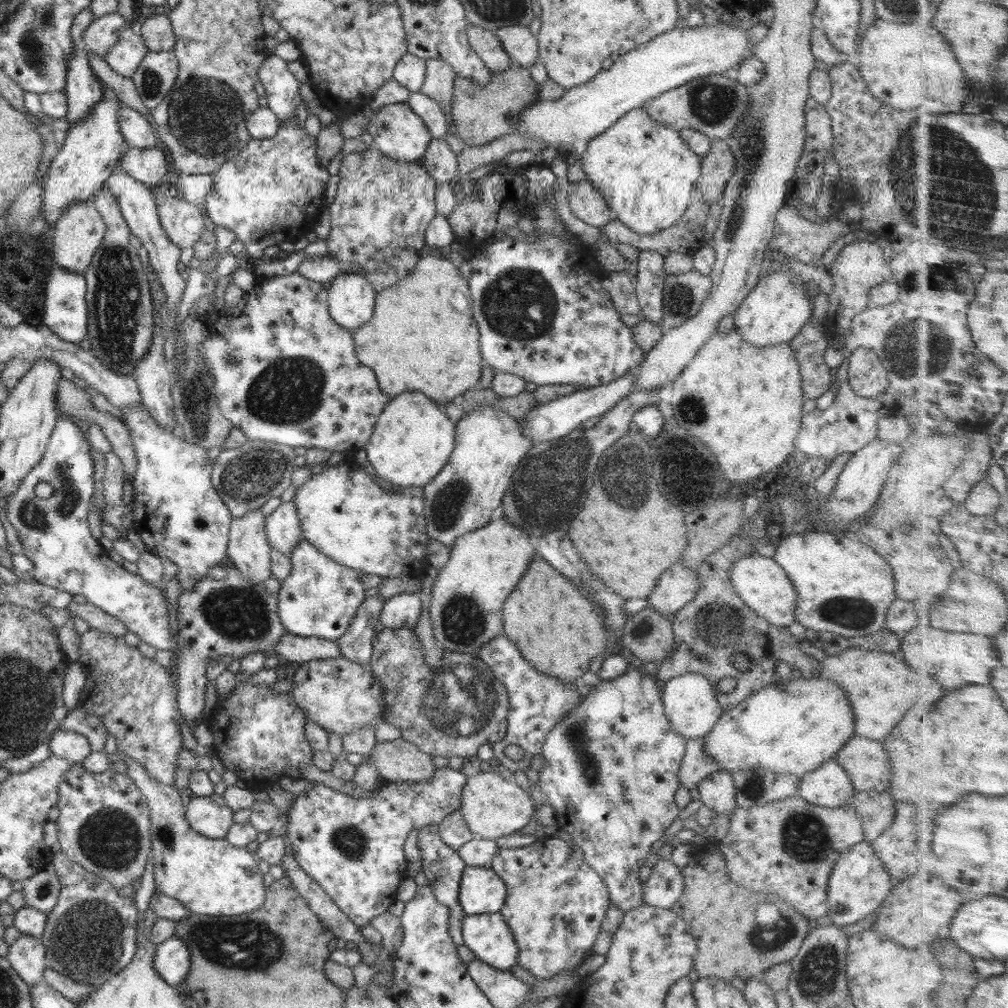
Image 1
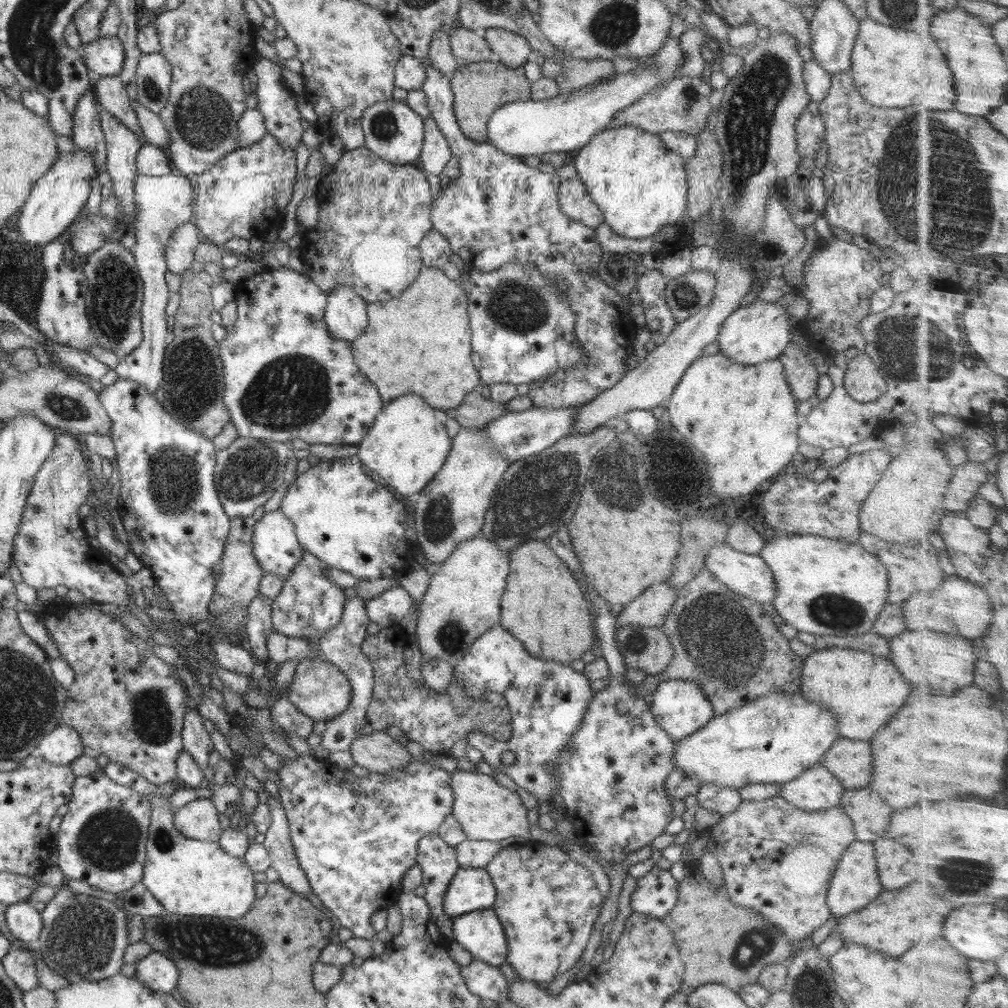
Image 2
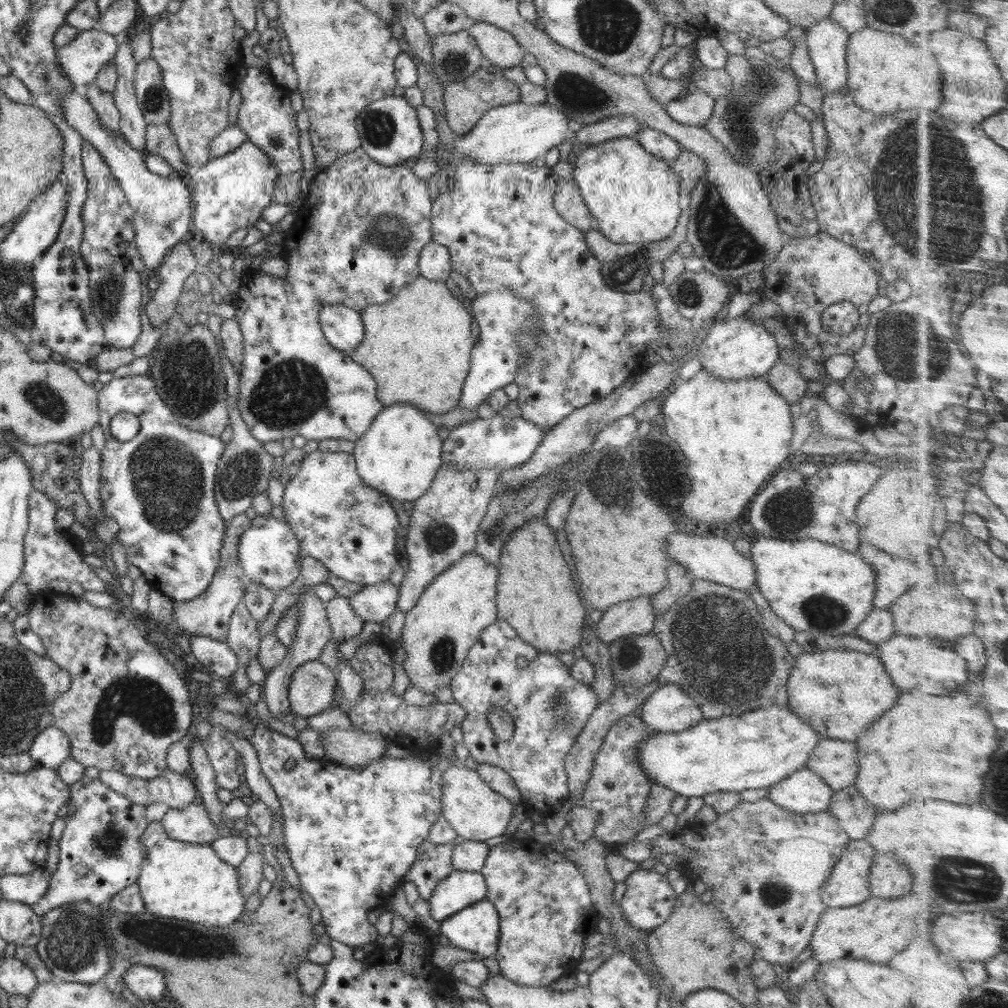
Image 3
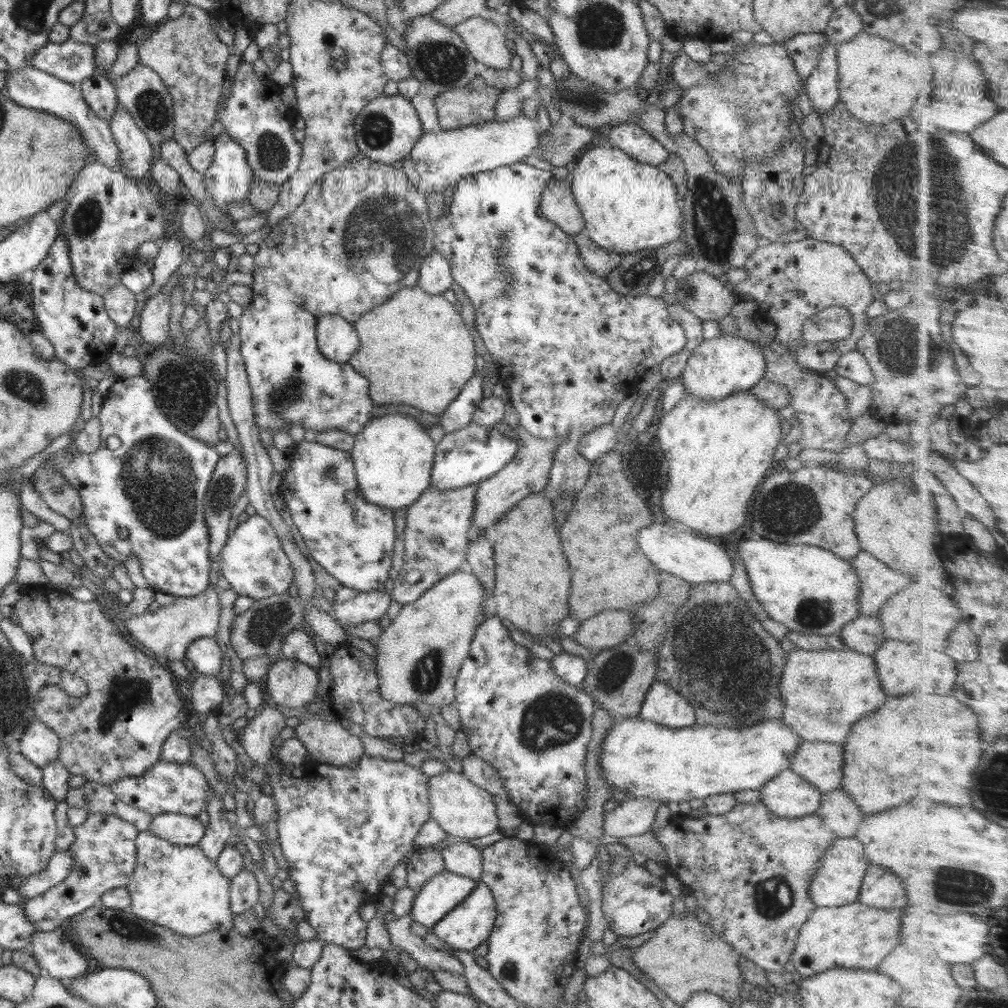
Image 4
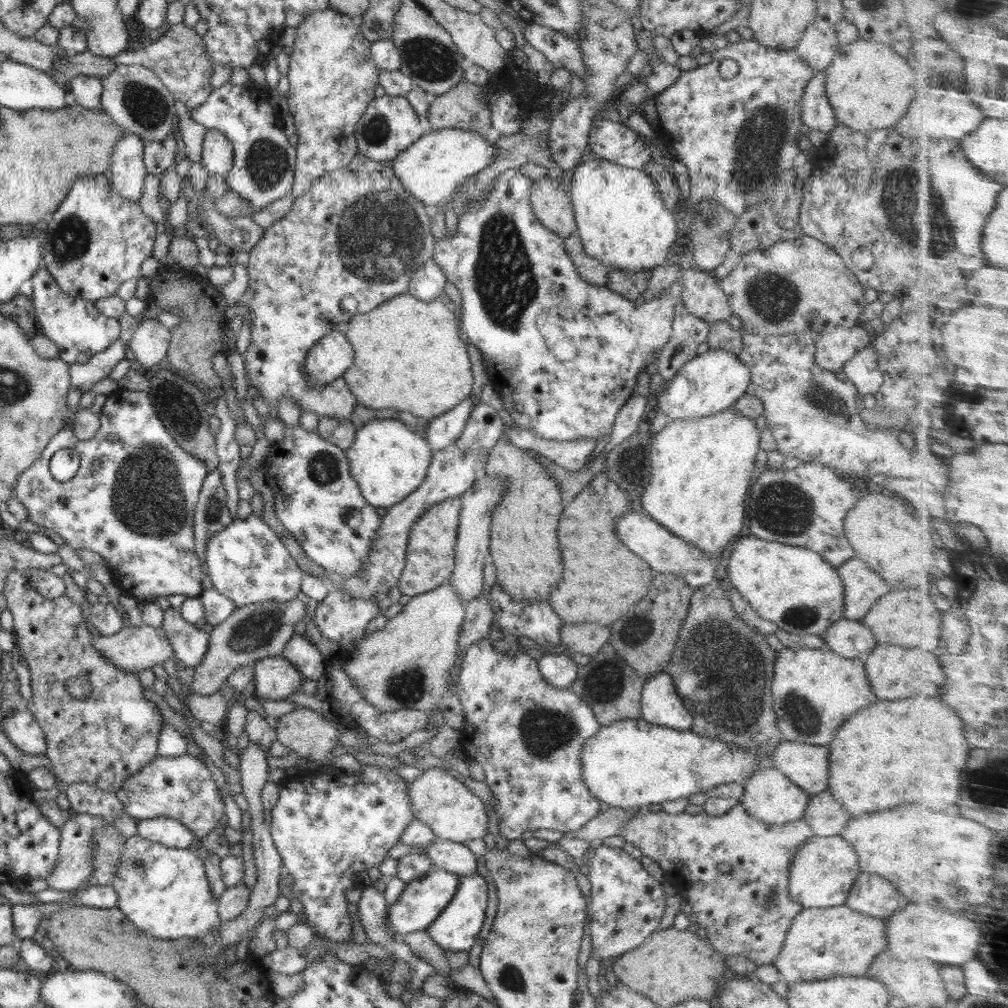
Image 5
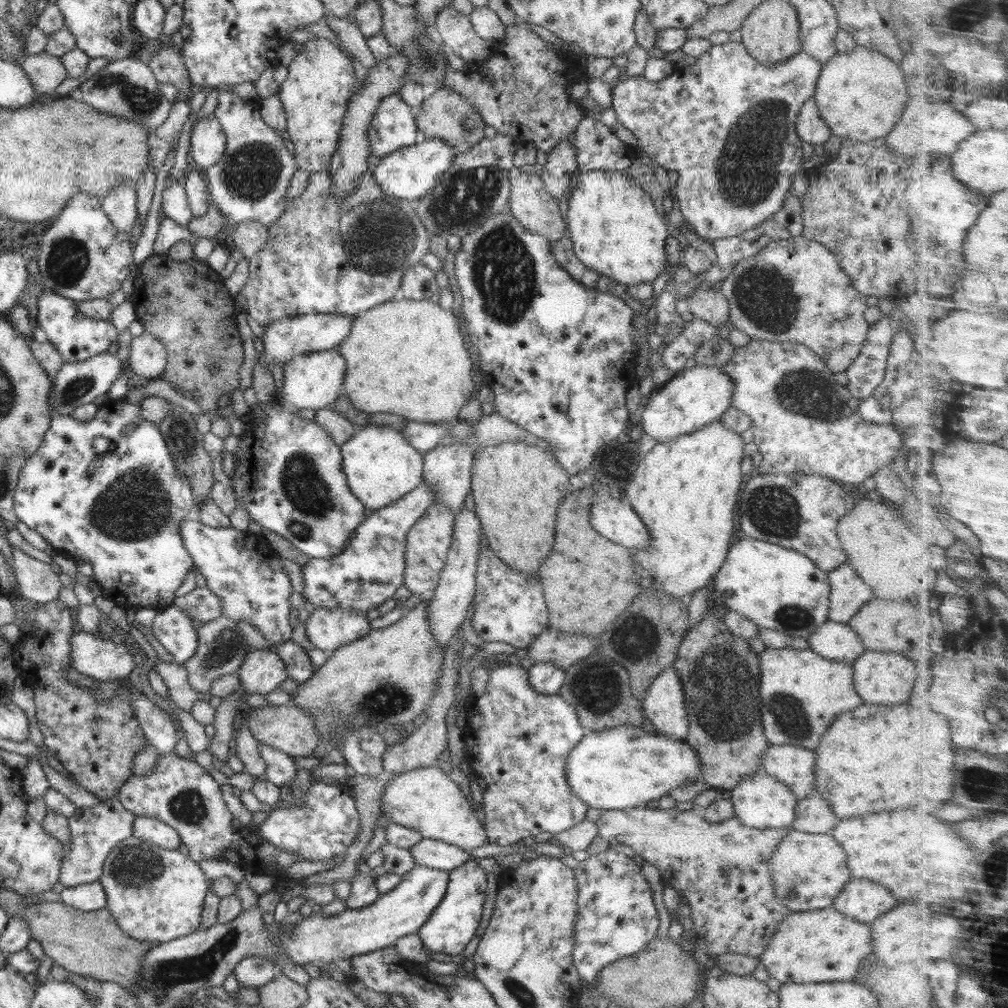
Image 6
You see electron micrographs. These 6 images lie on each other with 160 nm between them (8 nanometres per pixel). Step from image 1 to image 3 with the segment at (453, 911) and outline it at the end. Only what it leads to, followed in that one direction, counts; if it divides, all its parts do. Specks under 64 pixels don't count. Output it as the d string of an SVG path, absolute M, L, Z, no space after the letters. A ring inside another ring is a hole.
M424 841L417 850L416 860L407 870L404 880L411 880L422 899L428 900L440 879L446 878L453 870L453 845L432 844Z

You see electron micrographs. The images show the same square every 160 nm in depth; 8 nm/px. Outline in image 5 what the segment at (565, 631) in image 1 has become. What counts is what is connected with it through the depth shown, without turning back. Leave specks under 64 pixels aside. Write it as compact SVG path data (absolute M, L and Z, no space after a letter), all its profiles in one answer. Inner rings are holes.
M510 441L497 442L489 449L489 454L484 474L496 474L505 479L505 489L491 514L489 536L489 554L496 566L496 582L513 599L547 601L564 572L556 540L556 524L565 507L560 497L561 489L546 468Z

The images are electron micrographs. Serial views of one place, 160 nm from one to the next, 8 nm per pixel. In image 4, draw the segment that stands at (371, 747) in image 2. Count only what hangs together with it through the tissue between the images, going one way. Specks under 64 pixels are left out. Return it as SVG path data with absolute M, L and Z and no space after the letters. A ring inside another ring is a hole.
M312 716L301 719L294 731L315 761L346 767L349 762L358 762L364 756L362 741L352 736L341 722L324 722Z

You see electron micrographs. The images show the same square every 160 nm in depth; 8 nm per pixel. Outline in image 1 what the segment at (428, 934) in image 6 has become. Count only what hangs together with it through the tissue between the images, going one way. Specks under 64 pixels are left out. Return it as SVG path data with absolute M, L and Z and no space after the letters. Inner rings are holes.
M499 912L466 915L462 919L461 931L464 945L476 955L476 959L501 971L510 971L517 964L518 945Z

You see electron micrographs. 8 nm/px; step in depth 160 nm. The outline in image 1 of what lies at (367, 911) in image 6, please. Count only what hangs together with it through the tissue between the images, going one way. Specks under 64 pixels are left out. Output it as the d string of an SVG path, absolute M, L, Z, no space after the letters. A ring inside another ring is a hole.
M466 865L458 895L460 906L466 915L499 912L506 895L507 885L491 868Z

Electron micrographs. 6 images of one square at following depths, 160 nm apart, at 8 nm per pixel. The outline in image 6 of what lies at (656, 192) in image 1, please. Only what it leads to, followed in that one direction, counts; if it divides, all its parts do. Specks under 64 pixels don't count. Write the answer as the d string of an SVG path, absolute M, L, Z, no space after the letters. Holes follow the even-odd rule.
M589 170L577 173L569 198L568 238L584 266L628 287L653 282L669 270L667 240L671 226L656 211L654 199L622 171Z

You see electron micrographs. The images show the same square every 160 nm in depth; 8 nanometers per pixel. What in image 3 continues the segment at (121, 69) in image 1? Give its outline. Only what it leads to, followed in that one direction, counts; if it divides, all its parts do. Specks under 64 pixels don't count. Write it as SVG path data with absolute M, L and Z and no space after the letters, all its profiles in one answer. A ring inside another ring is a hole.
M100 28L78 32L63 47L57 48L57 60L65 76L84 93L106 63L113 60L117 50L117 38Z

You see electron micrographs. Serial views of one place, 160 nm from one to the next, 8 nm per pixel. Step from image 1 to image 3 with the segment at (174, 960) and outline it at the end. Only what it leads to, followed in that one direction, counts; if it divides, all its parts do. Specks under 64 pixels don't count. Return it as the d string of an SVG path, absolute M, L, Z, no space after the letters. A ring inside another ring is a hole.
M132 965L123 974L123 983L140 1000L157 1002L166 995L166 983L162 972L151 966Z

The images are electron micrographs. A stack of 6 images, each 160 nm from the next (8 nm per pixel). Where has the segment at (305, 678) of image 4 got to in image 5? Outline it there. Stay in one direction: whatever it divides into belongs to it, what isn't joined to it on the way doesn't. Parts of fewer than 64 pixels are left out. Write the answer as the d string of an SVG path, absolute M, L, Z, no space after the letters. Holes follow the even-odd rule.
M266 656L254 665L254 696L261 700L284 701L301 692L304 677L296 666L279 656Z

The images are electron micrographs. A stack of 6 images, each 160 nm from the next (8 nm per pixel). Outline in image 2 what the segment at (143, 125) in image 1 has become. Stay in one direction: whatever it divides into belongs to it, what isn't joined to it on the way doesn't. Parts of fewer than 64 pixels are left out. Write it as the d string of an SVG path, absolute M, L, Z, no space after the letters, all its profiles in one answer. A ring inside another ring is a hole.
M117 76L100 77L95 84L93 90L98 104L102 109L106 109L114 118L117 118L124 126L127 126L144 144L145 136L139 127L137 114L132 108L129 98Z

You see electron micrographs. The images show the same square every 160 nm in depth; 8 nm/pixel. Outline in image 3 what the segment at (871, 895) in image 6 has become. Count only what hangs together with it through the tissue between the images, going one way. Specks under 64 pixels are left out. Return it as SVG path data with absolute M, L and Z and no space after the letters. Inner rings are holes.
M893 852L878 854L872 864L869 887L874 897L900 898L910 892L912 876Z

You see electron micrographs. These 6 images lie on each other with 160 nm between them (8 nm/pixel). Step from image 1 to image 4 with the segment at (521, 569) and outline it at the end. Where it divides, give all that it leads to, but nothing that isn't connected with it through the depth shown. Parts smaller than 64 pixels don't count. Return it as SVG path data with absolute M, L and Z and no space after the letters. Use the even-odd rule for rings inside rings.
M467 566L445 576L429 588L418 600L403 604L396 618L373 641L376 647L376 675L380 679L380 697L396 705L424 702L435 708L444 709L454 703L455 680L463 661L468 656L472 639L478 625L486 619L485 587Z

